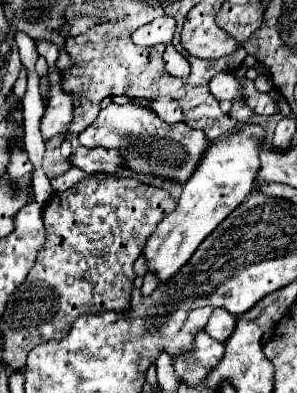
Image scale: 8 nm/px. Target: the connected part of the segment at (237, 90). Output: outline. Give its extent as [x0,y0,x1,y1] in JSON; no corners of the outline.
[209,71,247,103]

